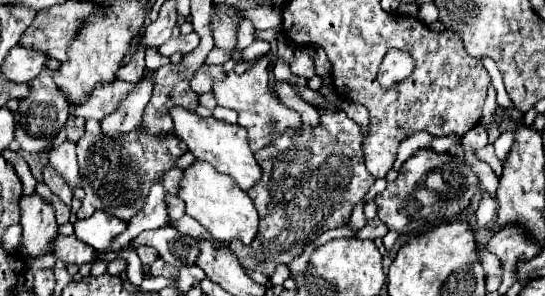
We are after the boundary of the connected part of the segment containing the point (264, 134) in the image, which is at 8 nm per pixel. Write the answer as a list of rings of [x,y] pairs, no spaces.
[[[265,55],[259,61],[255,61],[253,67],[249,71],[245,71],[243,75],[227,73],[227,77],[223,81],[217,81],[215,87],[213,87],[217,105],[223,105],[223,107],[229,107],[229,109],[237,111],[239,125],[249,131],[249,147],[251,147],[251,151],[259,151],[259,149],[271,145],[287,129],[299,131],[303,127],[301,115],[295,109],[283,105],[279,101],[279,97],[269,89],[267,65],[269,65],[269,57]]]

